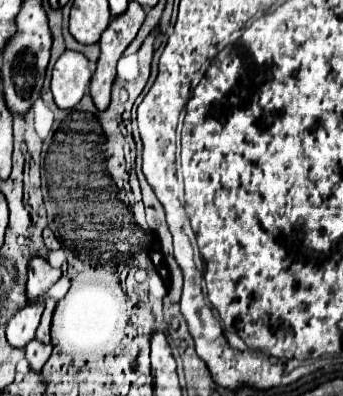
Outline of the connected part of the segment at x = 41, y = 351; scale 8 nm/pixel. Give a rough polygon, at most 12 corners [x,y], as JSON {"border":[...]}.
{"border":[[35,339],[25,347],[25,359],[33,373],[43,369],[51,345]]}

